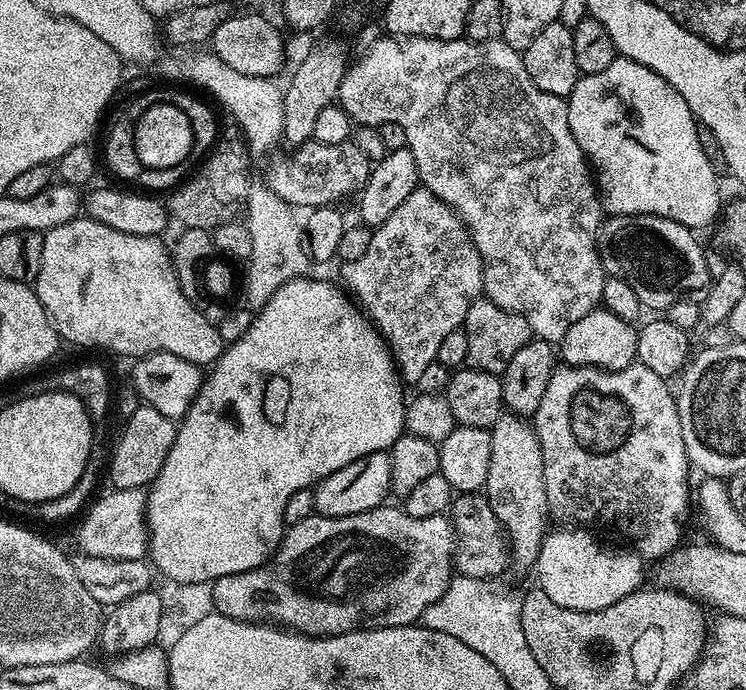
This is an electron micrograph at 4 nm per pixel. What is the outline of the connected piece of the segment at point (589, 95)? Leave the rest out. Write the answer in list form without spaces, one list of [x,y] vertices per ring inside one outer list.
[[[618,58],[614,62],[610,62],[610,66],[606,66],[606,70],[598,70],[598,74],[581,75],[572,92],[566,97],[566,103],[570,134],[574,134],[578,146],[584,151],[589,165],[594,169],[594,176],[598,181],[598,195],[605,213],[612,216],[639,216],[641,213],[648,213],[652,216],[662,215],[664,218],[672,218],[676,222],[684,223],[693,230],[701,230],[700,228],[706,227],[712,219],[713,223],[721,215],[722,199],[720,200],[720,190],[716,186],[716,172],[712,169],[707,154],[704,153],[704,144],[700,141],[699,134],[696,133],[698,121],[692,115],[690,106],[682,98],[682,94],[678,94],[678,90],[671,88],[654,70],[633,60]]]

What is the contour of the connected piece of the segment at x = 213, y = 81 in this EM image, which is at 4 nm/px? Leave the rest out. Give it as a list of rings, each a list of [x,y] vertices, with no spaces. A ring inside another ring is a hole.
[[[215,54],[200,57],[199,77],[201,89],[209,88],[220,99],[220,104],[229,112],[231,119],[239,124],[253,157],[263,152],[271,153],[276,139],[281,139],[284,131],[284,88],[276,85],[275,79],[266,76],[247,76],[230,70],[226,62],[219,60]]]

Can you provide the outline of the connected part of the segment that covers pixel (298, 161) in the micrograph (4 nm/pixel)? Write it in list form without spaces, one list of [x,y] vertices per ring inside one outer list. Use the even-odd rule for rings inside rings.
[[[311,139],[293,152],[296,152],[293,156],[271,157],[273,160],[268,164],[266,187],[297,209],[330,206],[351,192],[359,193],[372,172],[373,161],[368,160],[362,150],[358,150],[355,142],[323,144]]]

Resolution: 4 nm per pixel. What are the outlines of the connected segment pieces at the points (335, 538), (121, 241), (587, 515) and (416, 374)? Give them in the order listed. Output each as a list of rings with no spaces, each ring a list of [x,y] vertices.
[[[381,506],[371,508],[358,514],[349,516],[321,516],[313,514],[307,520],[291,525],[285,531],[284,539],[280,541],[280,547],[273,554],[269,563],[261,568],[255,568],[248,573],[256,576],[256,596],[248,600],[252,604],[250,620],[253,622],[275,622],[289,630],[295,630],[305,636],[345,636],[348,632],[358,632],[366,628],[406,628],[415,625],[420,615],[447,590],[449,582],[454,575],[454,557],[456,554],[456,531],[452,528],[451,519],[447,515],[434,518],[410,518],[410,514],[404,512],[403,507],[388,508]]]
[[[77,218],[44,233],[42,266],[34,282],[36,297],[65,341],[84,348],[105,348],[120,356],[139,358],[152,352],[178,355],[199,366],[211,366],[226,347],[217,325],[196,309],[182,290],[169,249],[155,236],[122,234],[97,220]]]
[[[633,362],[624,368],[594,368],[591,366],[560,366],[550,378],[550,386],[546,386],[546,395],[542,398],[542,406],[538,406],[534,417],[534,427],[538,434],[538,442],[544,459],[544,485],[546,498],[553,517],[560,522],[571,522],[576,526],[592,526],[599,520],[605,520],[620,536],[629,540],[631,547],[641,557],[656,556],[663,558],[677,547],[681,541],[680,534],[684,530],[684,519],[688,516],[688,472],[690,461],[688,451],[682,438],[682,426],[676,409],[676,398],[673,389],[668,389],[665,377],[654,374],[646,365]]]
[[[423,186],[415,188],[410,198],[406,198],[406,202],[402,202],[402,206],[398,206],[398,210],[394,210],[386,222],[372,228],[366,254],[344,264],[342,270],[343,287],[355,297],[359,307],[384,337],[384,343],[396,361],[400,379],[408,386],[416,385],[426,366],[436,363],[443,340],[463,329],[470,306],[481,299],[484,291],[484,263],[478,254],[478,246],[474,246],[474,238],[461,222],[460,215]]]

